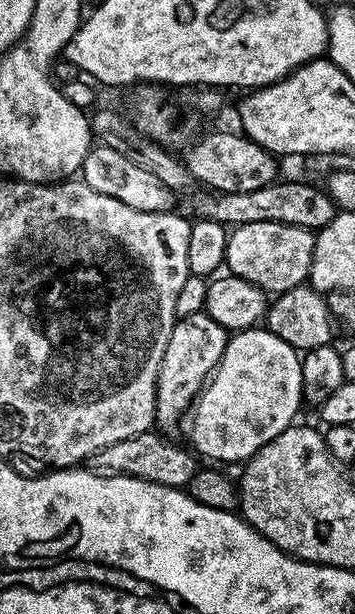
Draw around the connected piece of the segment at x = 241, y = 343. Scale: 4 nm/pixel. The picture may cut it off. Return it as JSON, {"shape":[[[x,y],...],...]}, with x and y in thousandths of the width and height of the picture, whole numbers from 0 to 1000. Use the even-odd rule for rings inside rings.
{"shape":[[[713,533],[685,539],[665,539],[645,547],[642,564],[631,567],[631,577],[620,586],[617,594],[608,596],[592,619],[577,625],[558,651],[546,660],[546,674],[552,681],[541,686],[541,725],[538,730],[549,733],[566,746],[589,744],[589,752],[631,754],[620,751],[676,751],[673,754],[696,752],[699,746],[710,744],[744,726],[761,721],[761,715],[772,715],[783,708],[794,708],[794,702],[806,702],[837,684],[834,671],[851,661],[851,648],[856,643],[856,632],[851,630],[851,598],[845,596],[848,577],[817,567],[794,552],[783,552],[783,546],[772,546],[749,533]]]}

